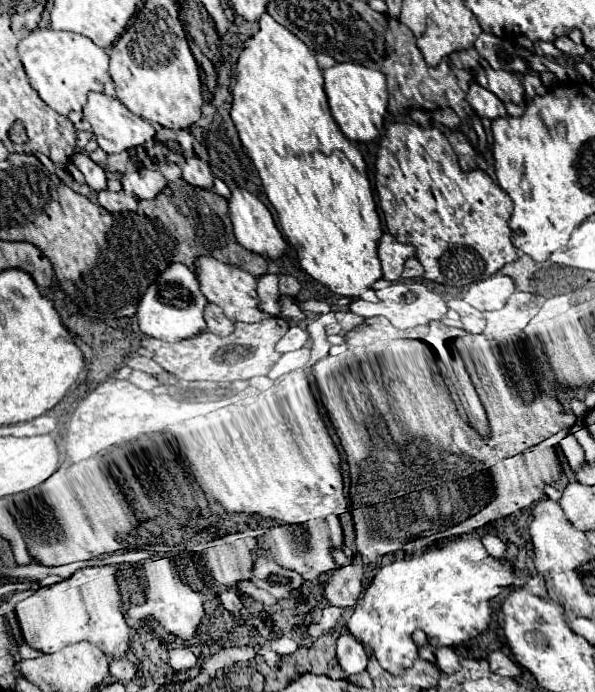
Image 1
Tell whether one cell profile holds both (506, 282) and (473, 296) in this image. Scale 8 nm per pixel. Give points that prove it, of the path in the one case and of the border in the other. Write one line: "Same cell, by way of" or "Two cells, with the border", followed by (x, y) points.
Same cell, by way of (479, 297)

